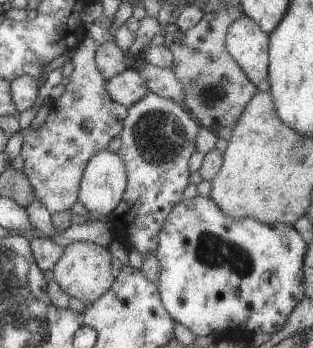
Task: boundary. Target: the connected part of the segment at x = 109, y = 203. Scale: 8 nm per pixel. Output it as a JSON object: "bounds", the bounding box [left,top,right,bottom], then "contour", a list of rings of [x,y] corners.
{"bounds":[78,147,126,217],"contour":[[[107,147],[94,151],[79,182],[78,201],[88,213],[107,217],[119,203],[126,186],[126,169],[121,156]]]}

